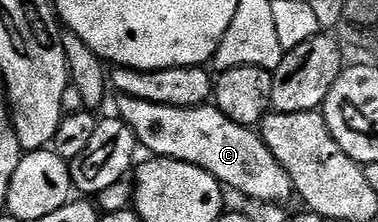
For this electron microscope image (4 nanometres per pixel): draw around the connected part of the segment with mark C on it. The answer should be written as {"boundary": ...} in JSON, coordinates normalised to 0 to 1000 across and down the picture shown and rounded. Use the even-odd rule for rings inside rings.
{"boundary":[[[320,432],[315,450],[312,523],[317,541],[339,559],[344,590],[354,590],[368,667],[394,671],[402,707],[437,707],[481,734],[503,734],[513,752],[534,752],[534,770],[566,788],[566,806],[579,815],[585,838],[606,856],[614,847],[619,865],[638,869],[640,883],[659,887],[667,905],[751,914],[765,892],[775,892],[772,811],[757,784],[754,761],[741,748],[735,716],[725,716],[725,698],[709,676],[698,631],[688,622],[685,595],[675,577],[632,563],[598,536],[598,518],[587,518],[587,500],[571,486],[569,468],[553,464],[519,473],[511,491],[481,491],[333,432]]]}

